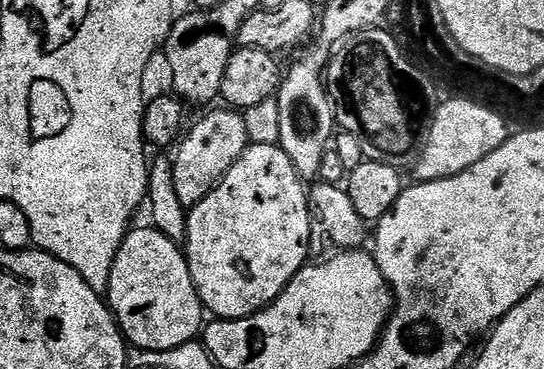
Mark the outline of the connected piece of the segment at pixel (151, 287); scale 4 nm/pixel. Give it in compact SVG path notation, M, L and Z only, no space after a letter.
M151 227L133 228L125 235L122 247L116 251L114 267L110 271L106 300L120 324L120 330L124 332L124 340L129 346L143 349L146 353L165 353L182 347L182 343L195 341L201 336L206 324L206 310L194 287L185 250L177 242Z

